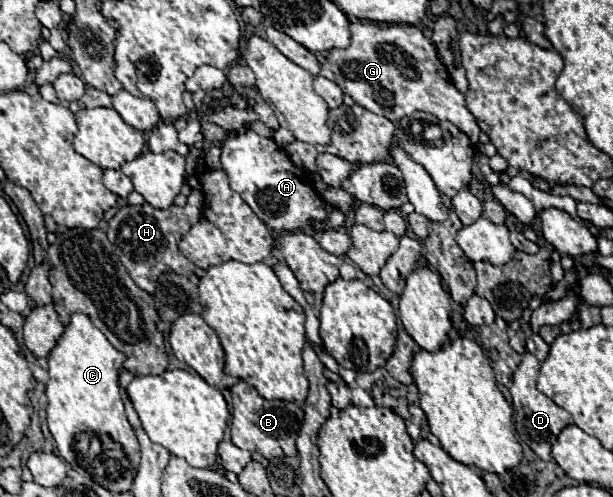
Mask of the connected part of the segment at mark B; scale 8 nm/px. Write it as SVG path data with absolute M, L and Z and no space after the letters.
M239 381L231 387L233 397L233 421L231 421L231 439L239 449L257 451L265 459L297 455L295 439L299 435L299 427L303 423L303 409L297 403L283 401L267 401L263 399L255 387L245 381Z

